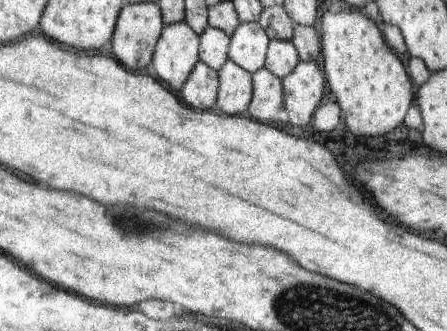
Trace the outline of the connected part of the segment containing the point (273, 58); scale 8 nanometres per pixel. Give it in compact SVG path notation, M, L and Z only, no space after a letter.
M272 40L266 60L266 68L275 76L289 76L301 62L300 52L293 41Z

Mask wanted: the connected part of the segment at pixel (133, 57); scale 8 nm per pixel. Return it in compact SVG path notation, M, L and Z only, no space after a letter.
M127 2L119 15L111 42L112 52L129 70L143 70L153 62L156 46L164 28L164 16L159 4Z

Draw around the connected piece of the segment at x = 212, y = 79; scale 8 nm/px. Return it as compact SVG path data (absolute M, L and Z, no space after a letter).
M200 61L189 75L181 94L191 108L209 111L209 108L217 104L219 91L220 73L206 62Z

